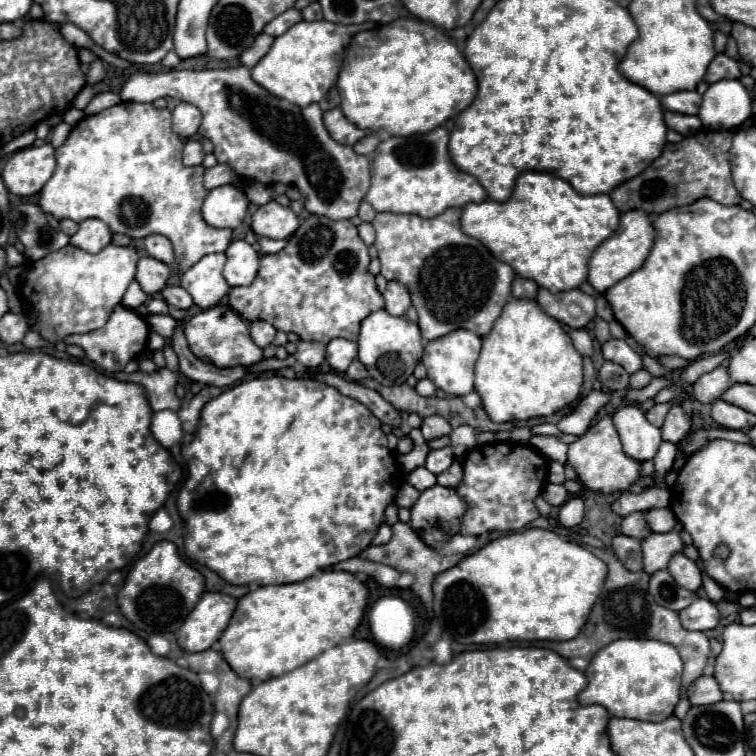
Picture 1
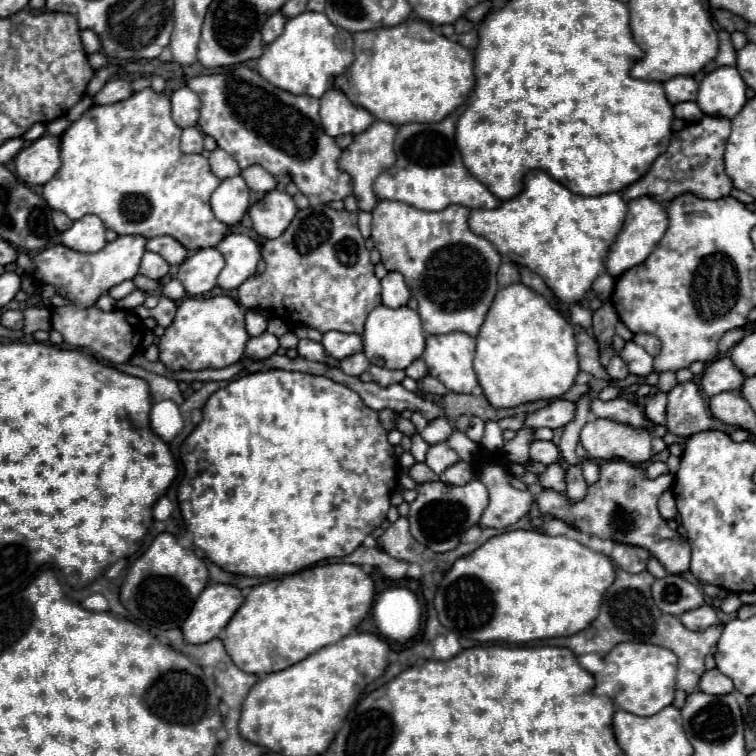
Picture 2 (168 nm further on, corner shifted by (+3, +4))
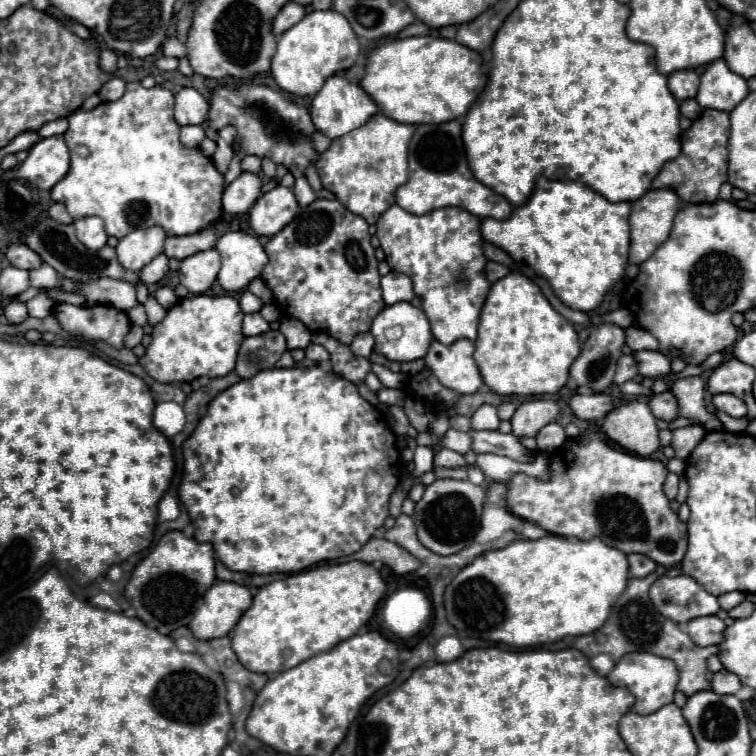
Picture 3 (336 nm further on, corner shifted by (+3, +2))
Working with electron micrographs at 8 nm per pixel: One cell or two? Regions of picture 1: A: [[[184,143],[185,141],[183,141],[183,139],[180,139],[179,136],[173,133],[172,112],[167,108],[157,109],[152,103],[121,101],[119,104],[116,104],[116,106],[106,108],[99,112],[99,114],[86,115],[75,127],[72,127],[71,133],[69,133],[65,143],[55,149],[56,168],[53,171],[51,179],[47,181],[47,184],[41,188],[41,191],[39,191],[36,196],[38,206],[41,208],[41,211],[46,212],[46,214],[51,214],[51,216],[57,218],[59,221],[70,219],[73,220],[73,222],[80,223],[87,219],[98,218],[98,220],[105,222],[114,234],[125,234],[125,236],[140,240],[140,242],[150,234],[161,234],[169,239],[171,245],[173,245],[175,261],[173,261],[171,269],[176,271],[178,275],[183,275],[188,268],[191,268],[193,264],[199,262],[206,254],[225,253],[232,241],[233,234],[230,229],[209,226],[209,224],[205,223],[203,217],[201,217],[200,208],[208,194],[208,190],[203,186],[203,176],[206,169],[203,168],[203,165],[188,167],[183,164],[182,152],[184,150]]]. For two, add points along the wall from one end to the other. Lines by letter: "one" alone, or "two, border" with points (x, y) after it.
A: one

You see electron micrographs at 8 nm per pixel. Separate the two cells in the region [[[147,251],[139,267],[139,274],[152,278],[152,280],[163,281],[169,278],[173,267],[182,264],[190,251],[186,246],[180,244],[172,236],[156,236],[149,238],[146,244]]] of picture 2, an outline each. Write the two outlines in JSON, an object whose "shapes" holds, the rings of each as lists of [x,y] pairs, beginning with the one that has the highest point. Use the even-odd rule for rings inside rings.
{"shapes":[[[[156,236],[155,238],[149,238],[146,244],[147,251],[160,254],[168,265],[173,267],[182,264],[186,257],[190,255],[190,251],[186,246],[180,244],[178,240],[172,238],[172,236]]],[[[149,251],[143,254],[139,274],[152,278],[152,280],[163,281],[171,275],[171,272],[168,273],[168,270],[173,270],[173,266],[168,265],[168,262],[160,254]]]]}

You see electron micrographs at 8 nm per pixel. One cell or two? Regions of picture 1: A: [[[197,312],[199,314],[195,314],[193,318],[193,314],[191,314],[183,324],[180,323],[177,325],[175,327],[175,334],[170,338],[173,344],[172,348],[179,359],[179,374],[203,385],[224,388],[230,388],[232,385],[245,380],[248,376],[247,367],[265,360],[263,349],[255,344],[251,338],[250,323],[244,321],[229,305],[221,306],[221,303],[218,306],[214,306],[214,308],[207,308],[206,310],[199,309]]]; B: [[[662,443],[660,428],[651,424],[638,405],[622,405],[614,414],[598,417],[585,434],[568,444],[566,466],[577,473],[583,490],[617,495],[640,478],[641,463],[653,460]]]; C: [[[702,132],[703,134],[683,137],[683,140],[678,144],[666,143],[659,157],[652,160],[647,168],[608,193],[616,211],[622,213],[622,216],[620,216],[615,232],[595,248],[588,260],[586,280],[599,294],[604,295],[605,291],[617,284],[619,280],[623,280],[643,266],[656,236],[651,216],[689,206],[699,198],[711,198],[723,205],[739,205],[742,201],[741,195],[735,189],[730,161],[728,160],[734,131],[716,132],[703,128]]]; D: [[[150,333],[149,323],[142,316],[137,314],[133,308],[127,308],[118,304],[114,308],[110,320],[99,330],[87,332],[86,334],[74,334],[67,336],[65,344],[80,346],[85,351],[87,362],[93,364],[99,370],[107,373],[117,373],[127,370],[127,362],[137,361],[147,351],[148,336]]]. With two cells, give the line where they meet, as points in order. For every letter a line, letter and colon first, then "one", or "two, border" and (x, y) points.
A: two, border (183, 324), (183, 334), (188, 347), (198, 357), (218, 367), (233, 365), (246, 367)
B: two, border (612, 414), (614, 428), (618, 434), (622, 450), (640, 463)
C: two, border (622, 213), (628, 209), (637, 209), (644, 211), (650, 216)
D: one

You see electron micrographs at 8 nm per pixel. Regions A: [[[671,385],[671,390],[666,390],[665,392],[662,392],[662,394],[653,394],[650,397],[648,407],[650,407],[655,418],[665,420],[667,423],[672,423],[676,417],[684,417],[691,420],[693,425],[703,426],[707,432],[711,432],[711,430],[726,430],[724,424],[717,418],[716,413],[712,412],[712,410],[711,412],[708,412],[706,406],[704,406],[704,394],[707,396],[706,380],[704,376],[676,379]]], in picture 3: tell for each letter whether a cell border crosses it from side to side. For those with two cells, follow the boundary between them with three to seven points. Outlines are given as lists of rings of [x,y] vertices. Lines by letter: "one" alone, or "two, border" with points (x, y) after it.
A: two, border (671, 390), (677, 402), (679, 416)

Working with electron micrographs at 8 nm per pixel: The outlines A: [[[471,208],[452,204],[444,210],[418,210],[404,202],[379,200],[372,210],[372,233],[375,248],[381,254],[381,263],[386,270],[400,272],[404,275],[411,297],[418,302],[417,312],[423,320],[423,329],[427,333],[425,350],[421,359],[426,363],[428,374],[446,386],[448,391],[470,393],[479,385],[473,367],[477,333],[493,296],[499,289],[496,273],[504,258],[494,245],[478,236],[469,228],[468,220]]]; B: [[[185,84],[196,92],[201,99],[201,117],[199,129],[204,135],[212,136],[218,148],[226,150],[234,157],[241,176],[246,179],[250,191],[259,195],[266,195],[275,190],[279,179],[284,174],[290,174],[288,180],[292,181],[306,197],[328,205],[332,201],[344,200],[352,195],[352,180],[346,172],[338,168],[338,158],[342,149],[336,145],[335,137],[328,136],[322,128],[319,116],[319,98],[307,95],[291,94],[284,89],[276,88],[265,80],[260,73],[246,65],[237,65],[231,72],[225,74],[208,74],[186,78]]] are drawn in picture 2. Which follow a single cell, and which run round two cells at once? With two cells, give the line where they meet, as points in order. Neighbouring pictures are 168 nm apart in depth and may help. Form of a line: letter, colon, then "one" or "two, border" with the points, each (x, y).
A: two, border (427, 335), (463, 331), (474, 337)
B: two, border (241, 170), (248, 165), (257, 163), (278, 179)

